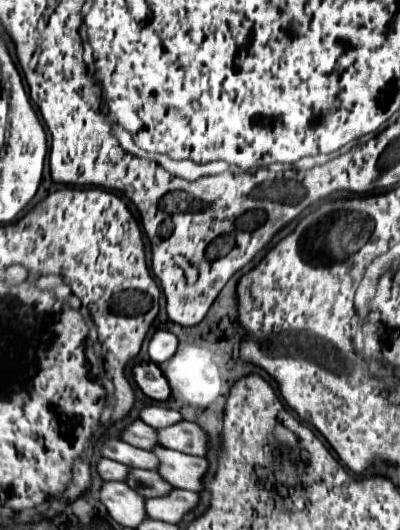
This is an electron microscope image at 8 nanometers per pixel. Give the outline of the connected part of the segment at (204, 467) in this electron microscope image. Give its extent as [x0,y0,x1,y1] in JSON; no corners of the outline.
[153,446,209,492]

